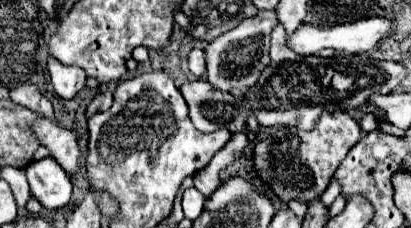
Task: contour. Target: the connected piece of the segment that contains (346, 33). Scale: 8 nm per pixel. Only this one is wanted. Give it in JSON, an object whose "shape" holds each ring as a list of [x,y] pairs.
{"shape":[[[379,16],[377,18],[367,18],[367,20],[357,20],[357,22],[351,22],[351,24],[339,24],[339,26],[331,26],[331,28],[301,24],[291,36],[287,36],[285,46],[299,56],[313,56],[315,52],[319,52],[323,48],[343,50],[347,54],[361,54],[361,52],[371,50],[379,40],[387,38],[391,32],[393,32],[393,26],[389,24],[389,20],[379,18]]]}

